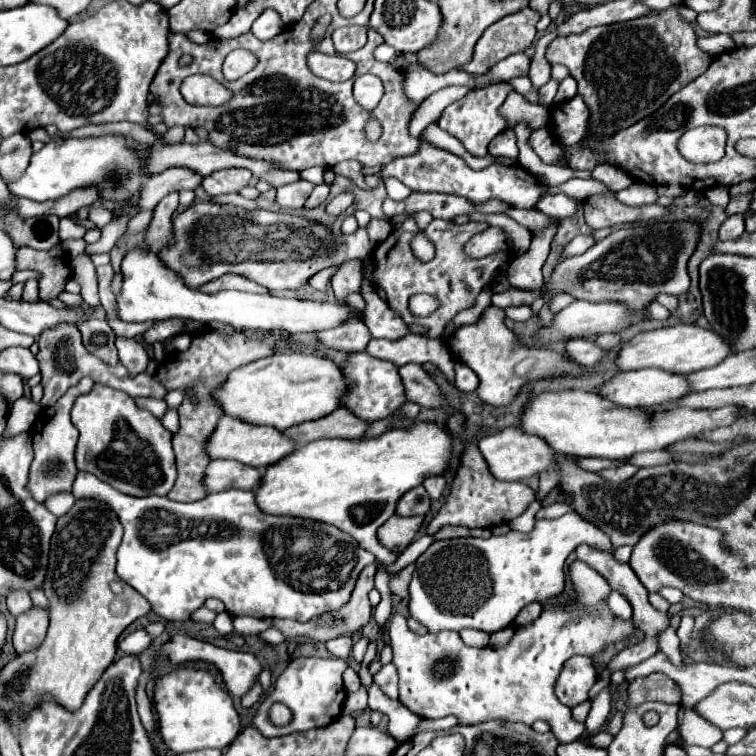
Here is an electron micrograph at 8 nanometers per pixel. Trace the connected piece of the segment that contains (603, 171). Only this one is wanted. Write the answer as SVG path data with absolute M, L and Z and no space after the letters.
M599 165L599 167L595 167L593 169L593 179L605 183L611 191L625 189L631 183L631 175L625 173L623 169L619 169L619 167L613 167L613 165Z

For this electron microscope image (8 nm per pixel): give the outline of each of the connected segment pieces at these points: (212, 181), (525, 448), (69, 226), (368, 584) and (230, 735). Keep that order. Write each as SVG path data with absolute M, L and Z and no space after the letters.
M221 169L203 177L203 189L209 195L239 193L243 187L249 185L251 179L253 179L253 173L249 169Z
M507 427L496 435L482 438L478 447L487 465L499 465L499 467L491 467L491 475L499 481L521 481L525 477L533 477L545 471L555 459L553 449L549 449L545 441L533 435L525 435L523 431L517 431L515 427Z
M63 217L61 221L59 221L59 237L61 237L61 241L65 241L65 239L69 239L69 237L75 237L75 239L81 239L85 235L85 227L79 227L79 225L75 225L71 219L67 219L67 217Z
M373 565L365 567L357 579L357 585L349 597L349 601L337 609L335 613L325 613L323 617L313 617L311 621L305 621L305 623L299 623L299 621L285 621L285 619L275 619L273 621L273 627L277 627L285 637L289 639L295 639L295 637L307 637L307 639L313 639L315 643L327 643L329 639L335 639L339 635L351 635L351 633L357 633L369 619L371 619L371 603L367 599L367 593L375 587L375 573L377 569Z
M179 667L163 675L155 683L155 711L161 719L161 739L173 753L199 751L207 747L225 749L233 743L241 729L241 719L235 711L231 695L215 681L215 677L197 667Z

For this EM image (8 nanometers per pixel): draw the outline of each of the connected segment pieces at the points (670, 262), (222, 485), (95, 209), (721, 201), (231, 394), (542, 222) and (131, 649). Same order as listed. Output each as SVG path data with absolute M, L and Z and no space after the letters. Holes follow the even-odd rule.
M697 219L685 221L657 221L647 225L625 225L615 229L605 239L597 241L589 251L577 257L569 257L551 273L551 279L539 289L525 291L509 287L503 293L493 293L491 303L495 307L511 305L531 305L539 297L569 293L575 299L585 299L589 303L619 301L629 305L631 315L645 315L647 307L657 299L659 293L683 295L689 291L691 277L687 273L687 263L697 249L701 237L701 223Z
M217 459L207 465L205 477L203 477L203 487L205 487L207 495L227 491L227 489L253 491L259 487L259 479L261 479L261 469L241 465L237 461Z
M93 205L93 207L89 207L89 221L93 221L95 227L103 229L111 221L111 213L101 205Z
M718 185L705 191L705 197L713 203L713 205L721 205L721 207L727 207L729 203L728 187Z
M275 353L233 369L227 381L221 383L211 397L229 417L239 417L239 421L247 421L251 425L269 425L283 431L335 411L343 389L345 383L341 371L333 361L305 353Z
M511 207L509 211L504 212L505 215L509 215L511 219L515 219L519 225L527 227L529 231L537 231L537 229L545 229L547 223L549 223L549 217L535 211L535 209L515 209ZM515 215L515 217L513 217Z
M139 629L120 641L118 648L126 654L136 655L150 647L152 641L145 629Z

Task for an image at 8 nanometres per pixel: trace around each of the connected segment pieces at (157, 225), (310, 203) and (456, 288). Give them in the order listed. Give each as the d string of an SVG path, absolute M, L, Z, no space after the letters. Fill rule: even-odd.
M171 193L163 201L159 201L159 205L155 207L151 223L145 233L145 245L149 247L149 251L161 253L161 249L167 249L169 245L173 245L175 237L173 237L171 221L173 221L173 213L175 213L177 205L179 205L177 193Z
M321 183L321 185L317 185L317 187L313 189L313 193L311 193L311 197L307 199L305 207L307 207L307 209L319 207L319 205L321 205L321 203L327 199L327 195L329 195L329 185L327 185L327 183Z
M407 215L405 221L383 241L377 245L375 249L375 269L373 269L373 279L375 283L385 291L387 295L387 301L389 301L389 307L399 311L401 317L405 319L407 325L411 323L419 323L423 327L429 329L429 337L439 337L443 333L443 327L451 321L459 311L471 307L477 299L477 295L483 291L483 287L487 287L491 283L491 277L493 273L505 265L511 255L507 251L499 251L499 253L493 253L489 257L483 257L483 259L469 259L465 253L463 253L463 245L467 239L471 239L475 233L479 231L485 231L487 223L485 221L469 221L465 225L457 225L453 221L439 221L439 219L433 219L427 227L425 227L425 235L435 243L435 249L437 249L437 255L433 261L429 263L421 263L417 261L411 251L409 251L409 241L411 237L417 233L417 225L415 225L415 219L413 215ZM387 247L387 253L383 257L383 249ZM415 293L429 293L433 297L437 297L439 301L439 309L433 311L431 315L427 317L417 317L409 311L409 297L415 295Z

